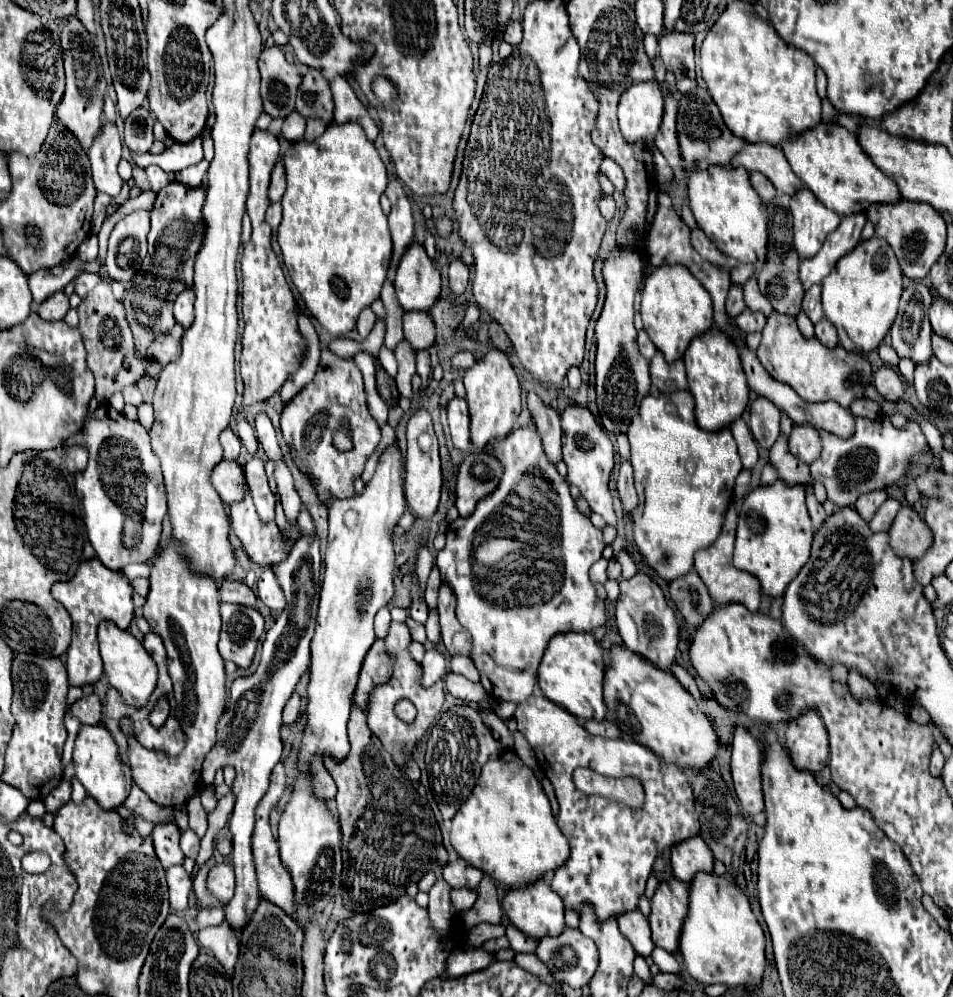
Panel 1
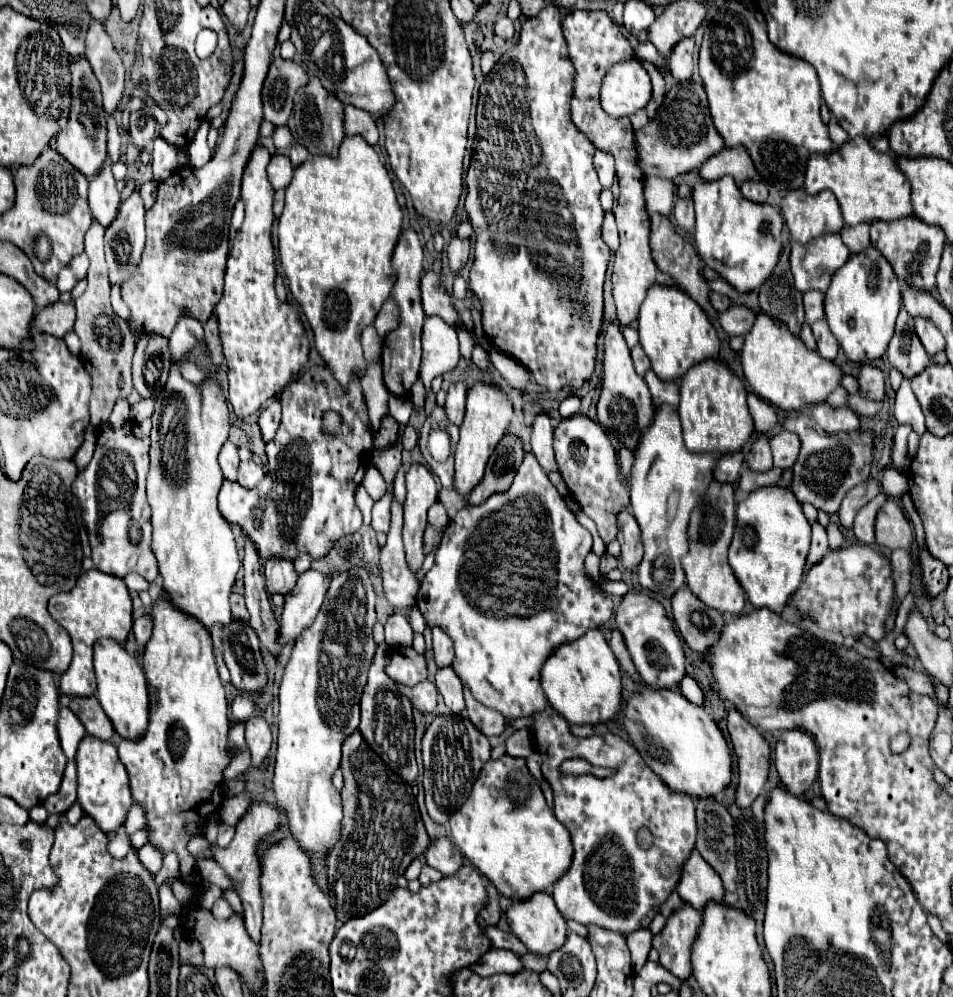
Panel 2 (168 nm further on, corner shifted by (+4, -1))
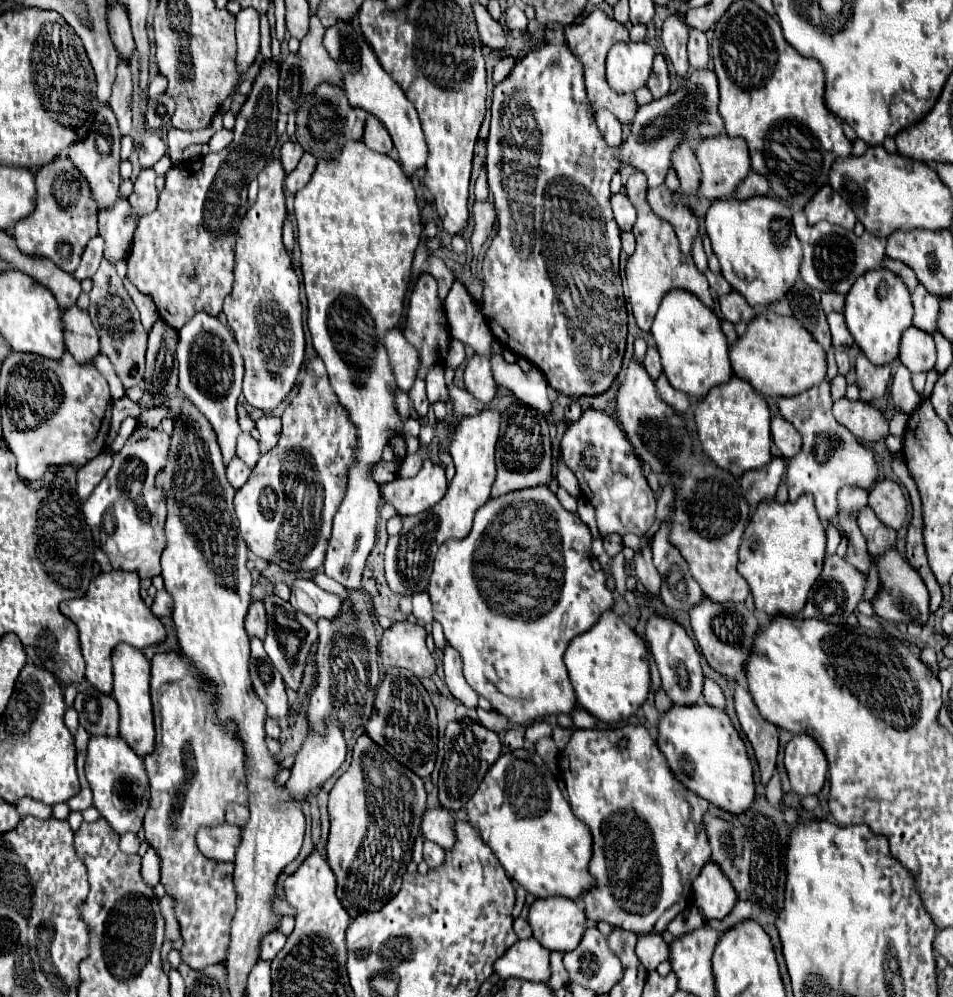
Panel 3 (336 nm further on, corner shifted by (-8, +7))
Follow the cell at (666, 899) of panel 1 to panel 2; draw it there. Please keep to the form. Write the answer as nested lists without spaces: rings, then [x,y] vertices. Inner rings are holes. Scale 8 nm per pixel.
[[[683,904],[681,910],[673,912],[661,934],[653,938],[653,948],[659,952],[659,964],[679,980],[691,976],[691,946],[697,938],[701,914]]]

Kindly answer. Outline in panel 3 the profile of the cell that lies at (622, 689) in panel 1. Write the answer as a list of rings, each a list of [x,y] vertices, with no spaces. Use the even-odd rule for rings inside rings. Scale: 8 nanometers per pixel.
[[[697,702],[695,706],[671,706],[669,712],[663,712],[659,718],[659,736],[657,746],[663,752],[663,756],[669,762],[669,768],[673,770],[675,778],[689,790],[693,790],[697,796],[709,800],[711,804],[729,810],[731,814],[745,812],[753,798],[755,798],[755,786],[753,786],[753,766],[747,756],[745,744],[735,730],[731,718],[707,702]]]

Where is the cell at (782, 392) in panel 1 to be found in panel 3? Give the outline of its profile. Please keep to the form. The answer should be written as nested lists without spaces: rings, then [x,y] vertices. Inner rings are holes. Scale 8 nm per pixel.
[[[839,398],[833,402],[833,416],[845,428],[849,428],[859,440],[879,440],[889,434],[889,424],[879,412],[879,408],[867,402],[853,402],[849,398]]]

